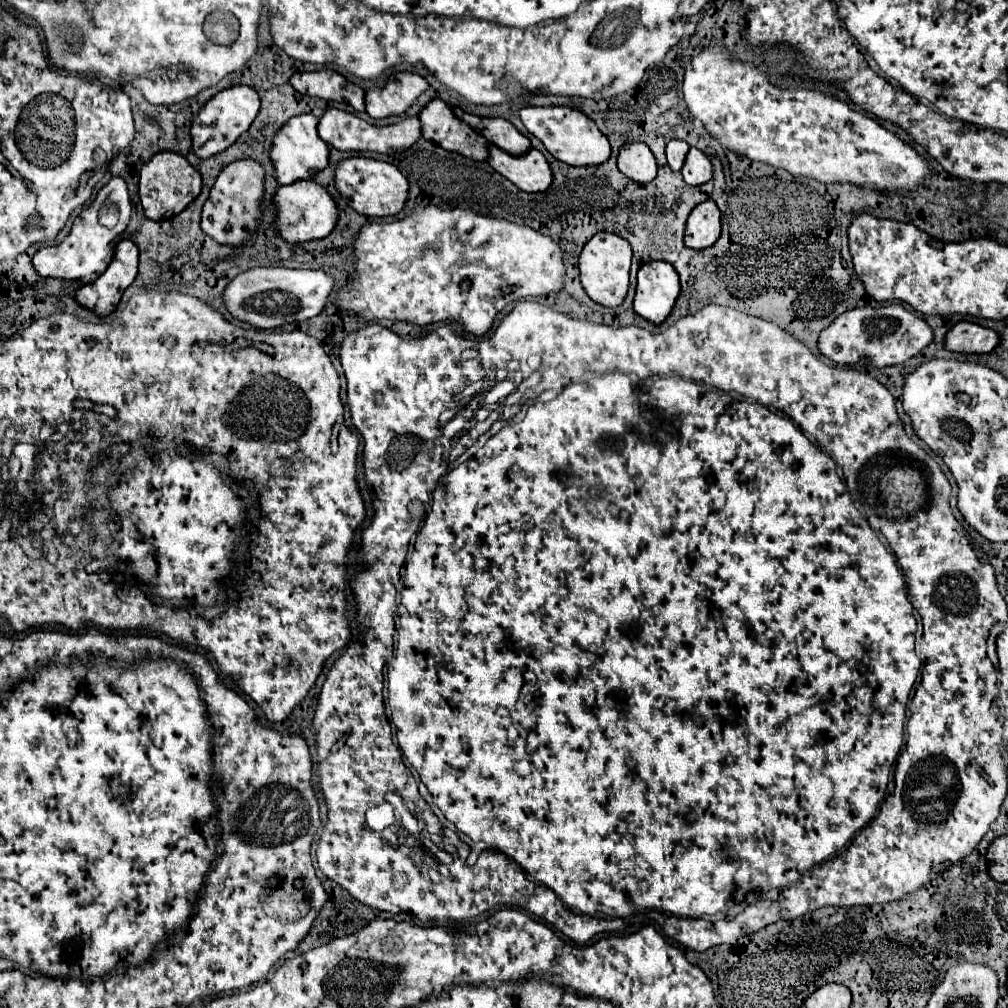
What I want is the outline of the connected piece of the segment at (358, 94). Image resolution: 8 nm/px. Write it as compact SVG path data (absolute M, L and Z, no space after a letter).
M316 70L316 72L302 72L290 78L290 84L300 94L308 94L322 100L336 100L348 102L356 112L364 112L364 90L356 84L350 84L344 76L334 70Z

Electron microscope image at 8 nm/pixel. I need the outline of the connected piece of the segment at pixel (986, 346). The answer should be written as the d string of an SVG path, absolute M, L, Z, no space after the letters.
M966 320L958 322L946 334L946 348L952 352L984 354L984 352L992 352L998 344L1000 344L998 332Z

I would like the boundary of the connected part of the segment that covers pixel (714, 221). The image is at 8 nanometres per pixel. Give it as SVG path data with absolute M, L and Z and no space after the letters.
M706 200L698 204L686 222L684 244L688 248L708 248L720 238L720 210L714 200Z

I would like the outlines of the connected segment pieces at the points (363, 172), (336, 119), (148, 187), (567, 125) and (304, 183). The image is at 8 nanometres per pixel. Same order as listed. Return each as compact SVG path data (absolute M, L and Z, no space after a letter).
M370 158L342 160L336 168L336 188L358 214L364 214L368 218L396 216L408 200L408 180L404 174L394 164Z
M330 108L326 110L326 114L320 118L320 124L318 124L318 134L320 138L336 148L336 150L342 150L342 152L376 152L376 154L398 154L398 152L404 152L408 150L410 146L414 146L414 142L420 140L422 136L422 126L420 126L420 120L418 118L408 118L404 122L398 122L398 124L390 124L390 126L374 126L374 124L368 124L364 122L362 118L350 114L350 112L344 112L344 110L338 110L338 108Z
M158 152L154 154L140 172L140 202L150 220L162 222L178 216L202 190L200 172L180 154L176 152Z
M548 106L548 108L522 108L520 120L526 126L530 134L534 134L546 150L560 162L566 162L570 166L596 166L604 164L610 158L610 144L608 138L596 128L596 124L586 118L582 112L562 106Z
M300 180L288 186L280 186L274 202L278 206L278 220L276 228L280 230L282 238L288 242L306 242L306 240L320 240L326 238L338 224L338 206L328 194L328 190L314 180Z

